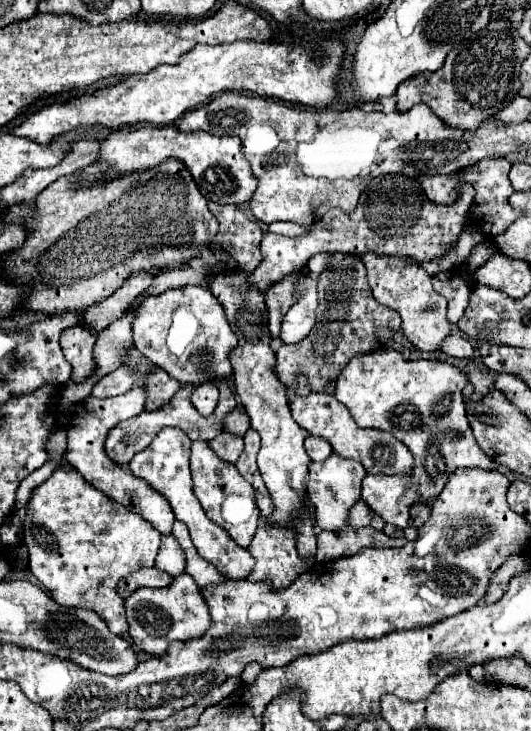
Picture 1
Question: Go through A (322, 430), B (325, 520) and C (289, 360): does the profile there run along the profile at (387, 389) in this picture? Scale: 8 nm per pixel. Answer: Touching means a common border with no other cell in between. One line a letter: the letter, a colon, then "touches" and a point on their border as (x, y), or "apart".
A: touches (382, 430)
B: touches (361, 485)
C: touches (358, 356)

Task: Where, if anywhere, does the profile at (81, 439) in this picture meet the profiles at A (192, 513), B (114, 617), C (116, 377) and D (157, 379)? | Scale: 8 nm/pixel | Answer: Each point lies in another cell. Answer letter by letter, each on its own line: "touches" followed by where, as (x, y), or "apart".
A: touches (153, 489)
B: touches (118, 502)
C: touches (111, 396)
D: touches (146, 396)

